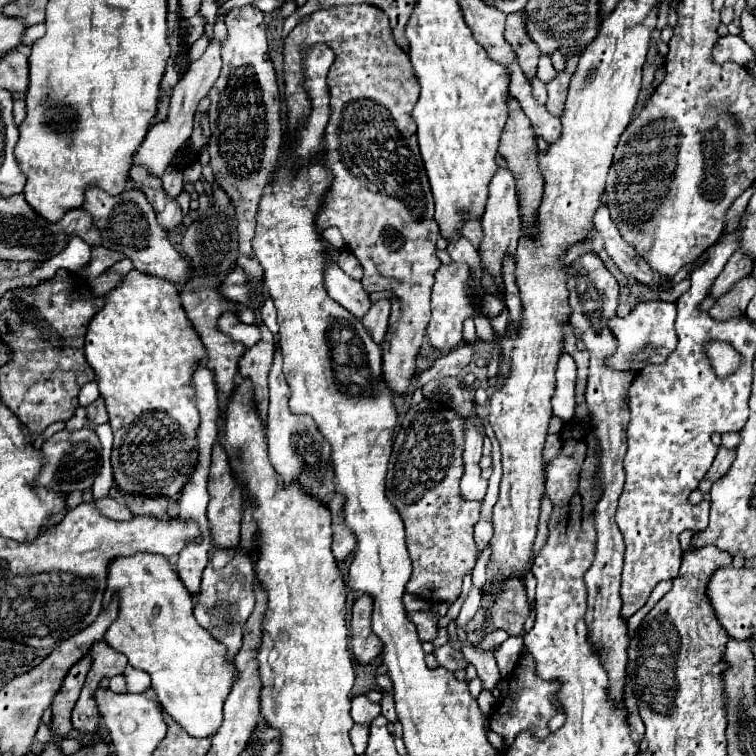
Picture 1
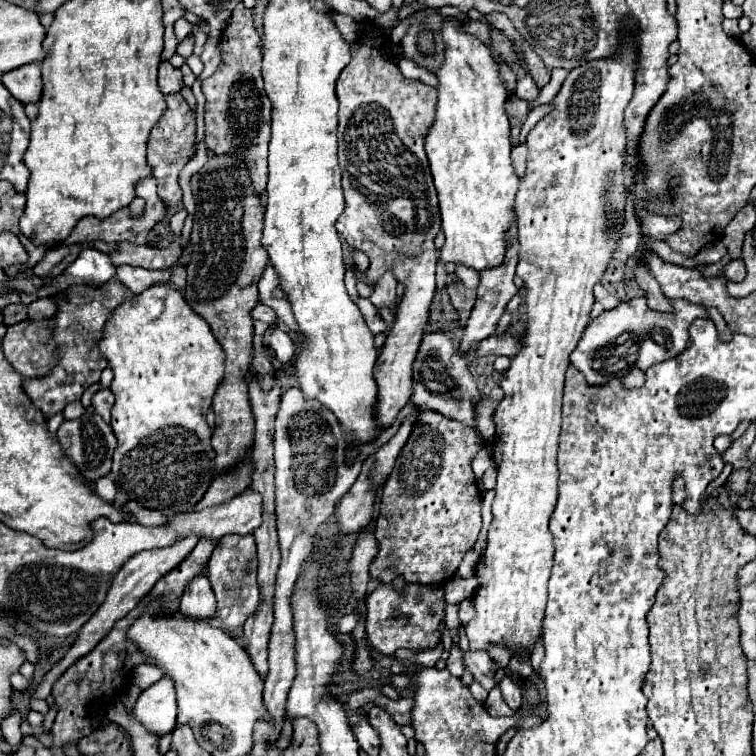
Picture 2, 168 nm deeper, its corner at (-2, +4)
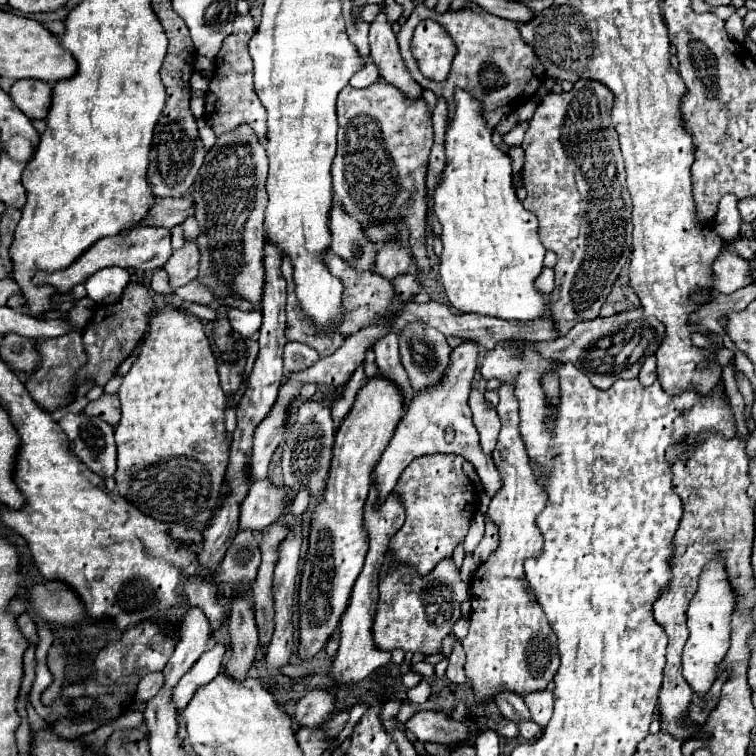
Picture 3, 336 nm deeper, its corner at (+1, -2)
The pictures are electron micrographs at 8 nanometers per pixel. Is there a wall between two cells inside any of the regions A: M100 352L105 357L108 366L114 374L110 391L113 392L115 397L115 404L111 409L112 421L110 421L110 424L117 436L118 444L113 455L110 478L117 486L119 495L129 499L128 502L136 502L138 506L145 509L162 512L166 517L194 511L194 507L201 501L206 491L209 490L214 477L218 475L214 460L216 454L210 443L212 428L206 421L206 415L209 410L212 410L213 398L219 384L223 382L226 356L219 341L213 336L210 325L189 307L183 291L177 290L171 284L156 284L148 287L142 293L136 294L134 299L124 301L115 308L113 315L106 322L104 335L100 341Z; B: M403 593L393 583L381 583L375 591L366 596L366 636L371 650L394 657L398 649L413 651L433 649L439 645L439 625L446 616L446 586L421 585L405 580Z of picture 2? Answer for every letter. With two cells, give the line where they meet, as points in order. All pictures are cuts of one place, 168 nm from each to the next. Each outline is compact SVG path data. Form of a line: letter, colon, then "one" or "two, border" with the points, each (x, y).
A: one
B: one

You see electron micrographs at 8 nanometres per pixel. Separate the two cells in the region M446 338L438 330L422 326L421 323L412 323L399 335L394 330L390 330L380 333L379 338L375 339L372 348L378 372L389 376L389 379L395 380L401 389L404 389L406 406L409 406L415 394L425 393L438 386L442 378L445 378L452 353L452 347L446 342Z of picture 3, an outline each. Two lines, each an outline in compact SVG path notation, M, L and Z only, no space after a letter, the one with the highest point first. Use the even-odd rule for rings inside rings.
M412 323L401 331L399 336L400 360L410 380L411 390L415 394L438 386L451 363L452 347L446 342L446 336L440 331L422 326L421 323Z
M394 330L380 333L372 348L378 372L389 376L389 379L395 380L401 389L404 389L406 406L409 406L415 393L411 390L410 380L407 378L406 370L400 360L398 334Z

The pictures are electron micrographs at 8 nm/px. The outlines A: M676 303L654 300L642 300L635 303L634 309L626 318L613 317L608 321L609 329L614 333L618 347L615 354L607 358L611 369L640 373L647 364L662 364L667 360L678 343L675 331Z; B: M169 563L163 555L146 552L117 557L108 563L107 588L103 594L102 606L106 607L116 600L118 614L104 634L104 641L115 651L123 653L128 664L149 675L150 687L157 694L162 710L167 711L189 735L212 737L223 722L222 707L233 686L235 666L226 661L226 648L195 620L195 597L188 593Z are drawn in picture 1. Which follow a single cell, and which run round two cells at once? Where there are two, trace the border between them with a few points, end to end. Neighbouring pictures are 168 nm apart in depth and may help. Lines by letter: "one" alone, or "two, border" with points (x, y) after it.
A: one
B: one

